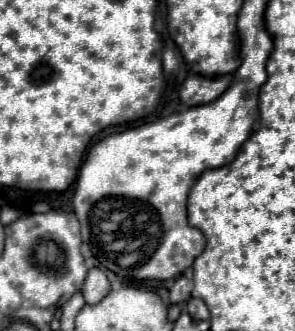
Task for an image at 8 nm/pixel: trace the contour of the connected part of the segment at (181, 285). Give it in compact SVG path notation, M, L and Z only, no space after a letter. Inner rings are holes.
M179 276L175 278L175 284L169 290L169 300L171 304L177 302L187 302L191 298L191 290L193 290L193 280L189 280L187 276Z

